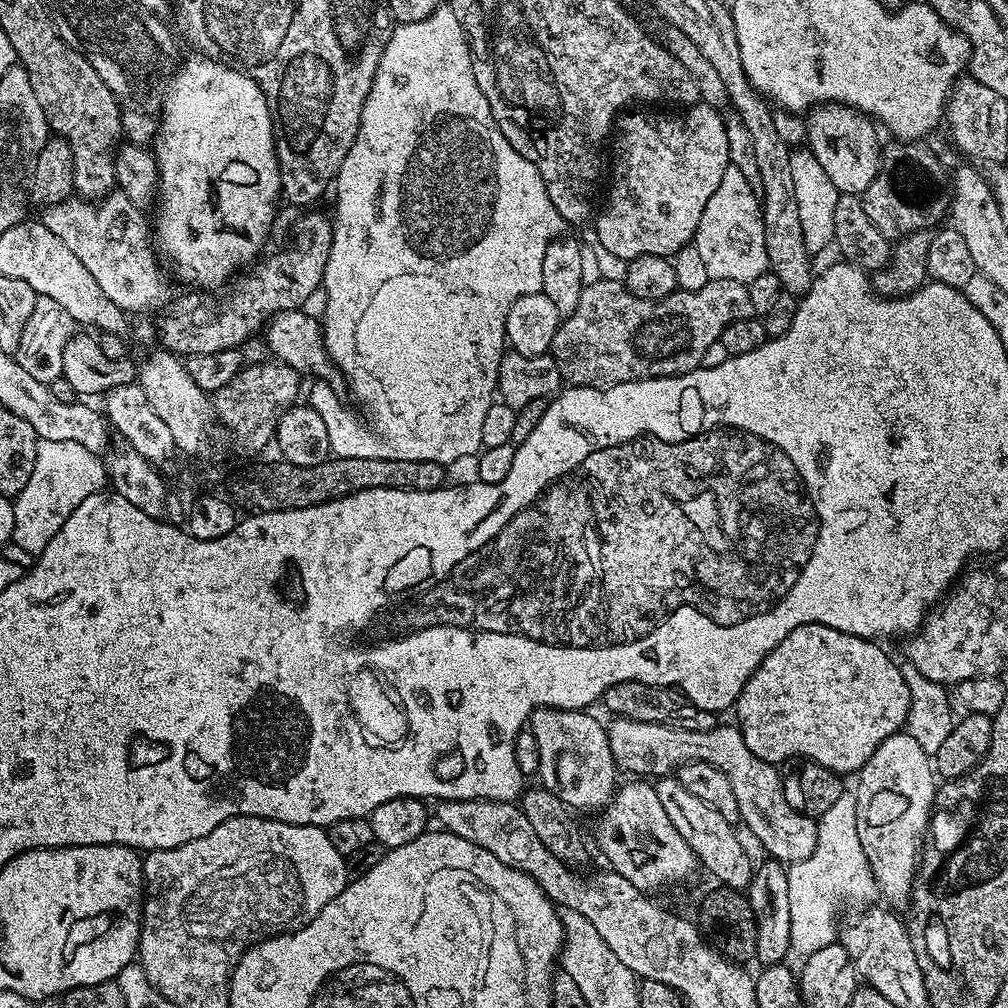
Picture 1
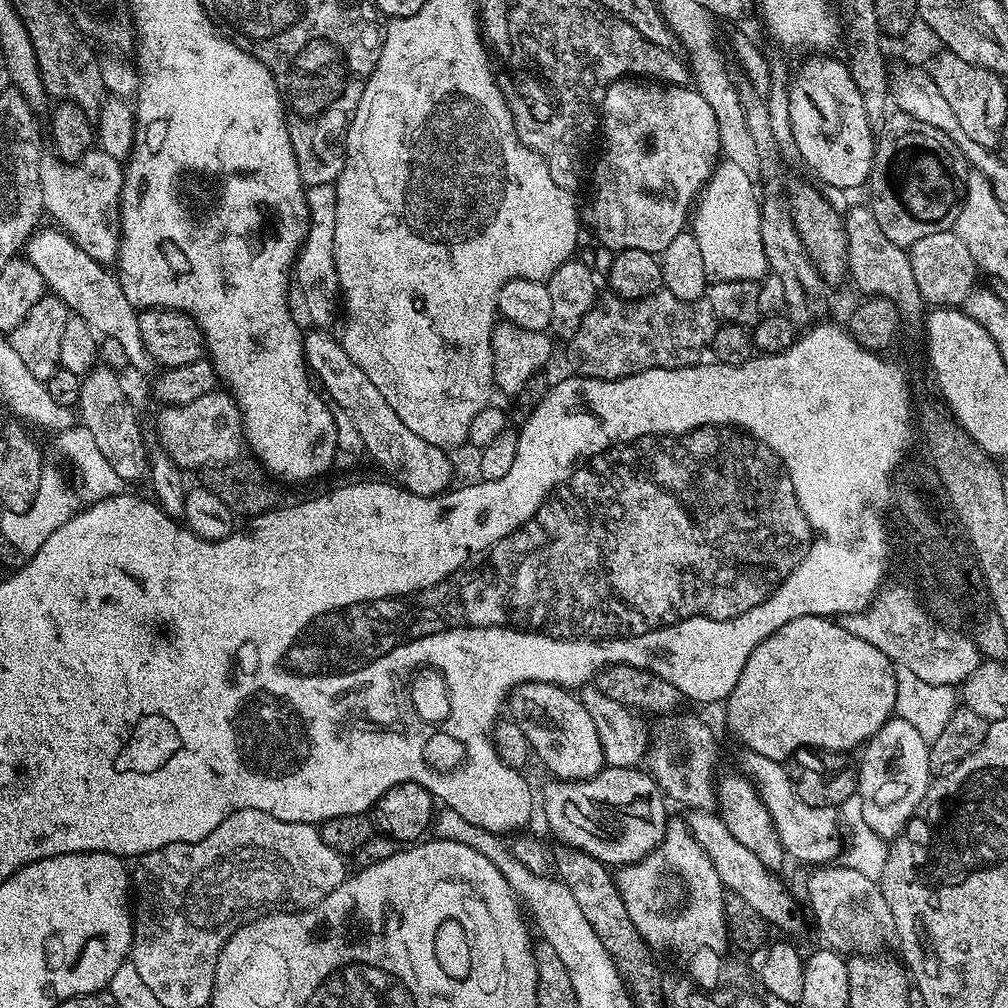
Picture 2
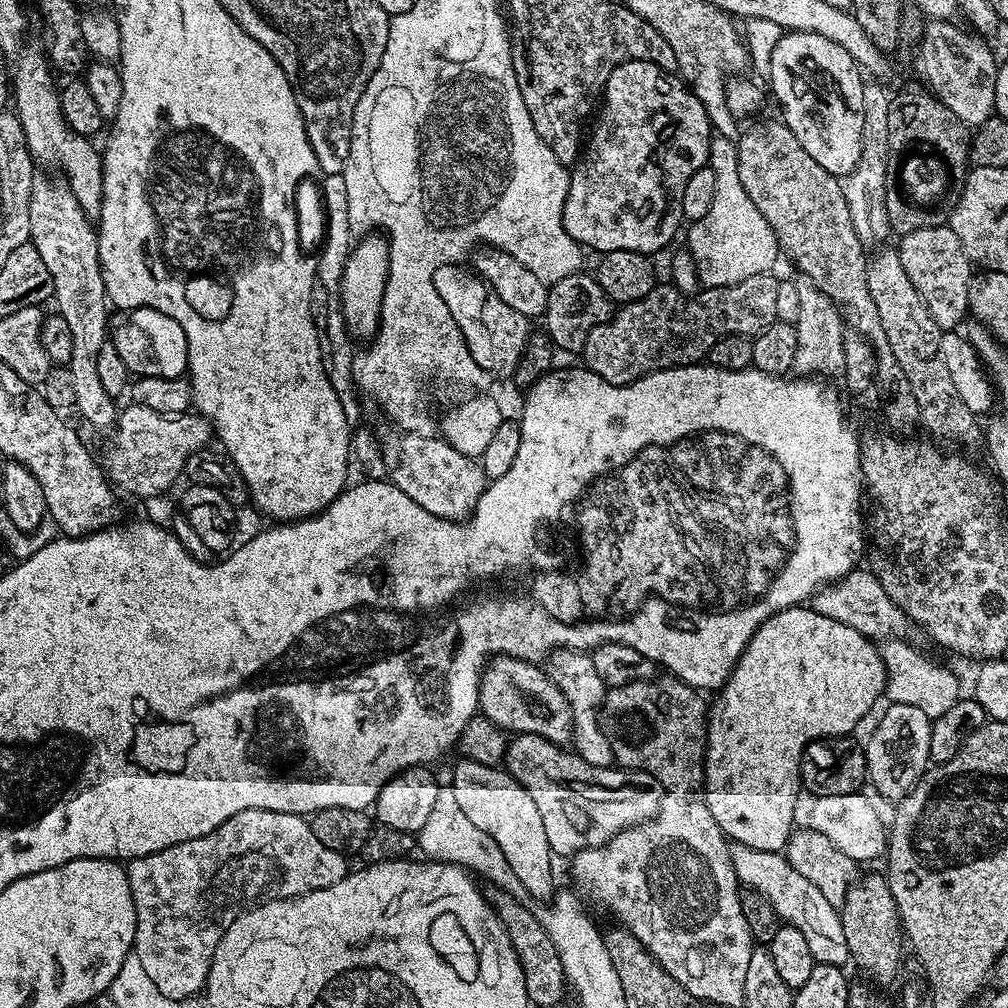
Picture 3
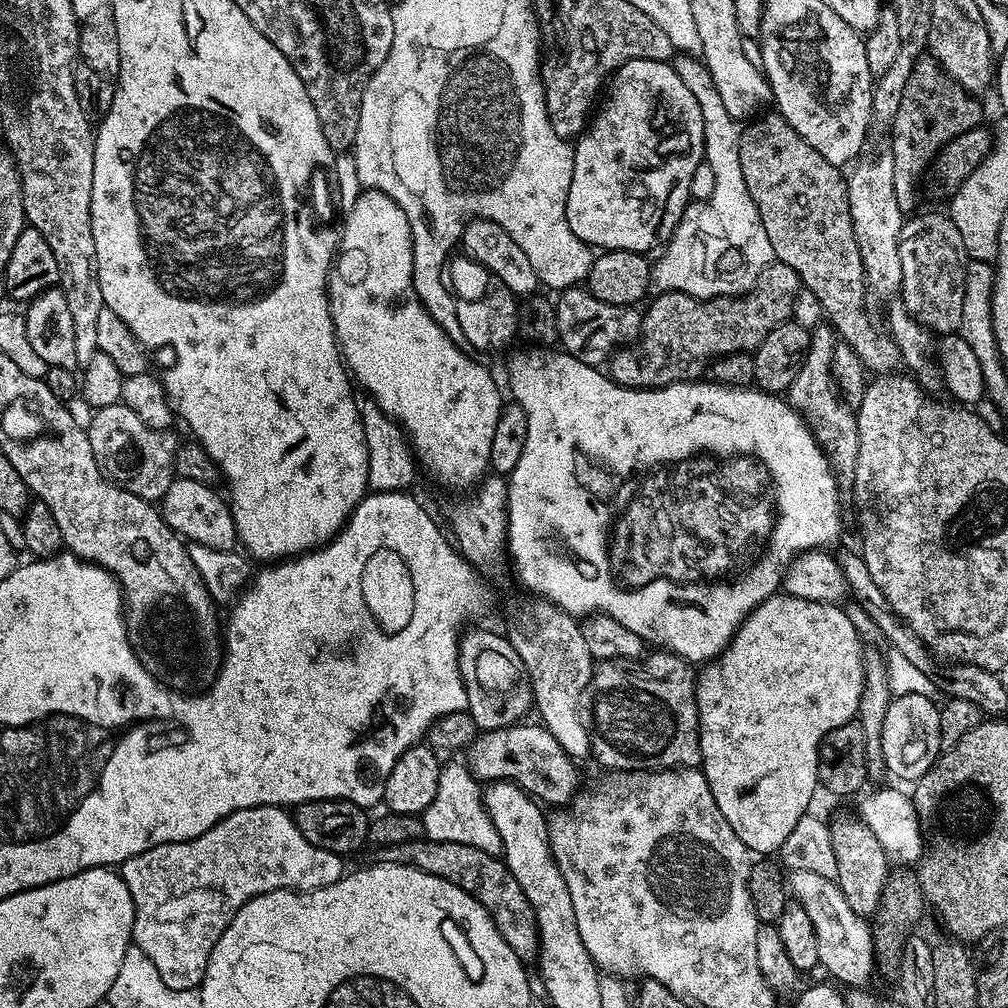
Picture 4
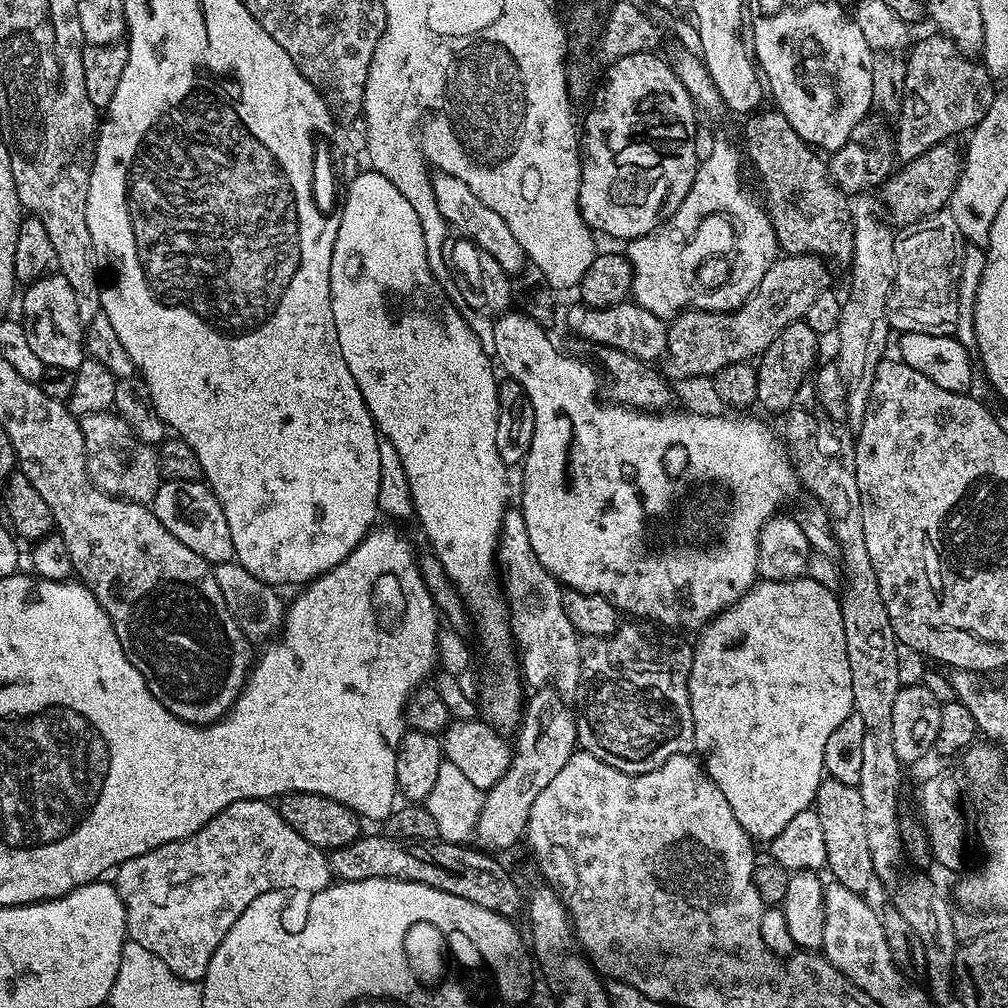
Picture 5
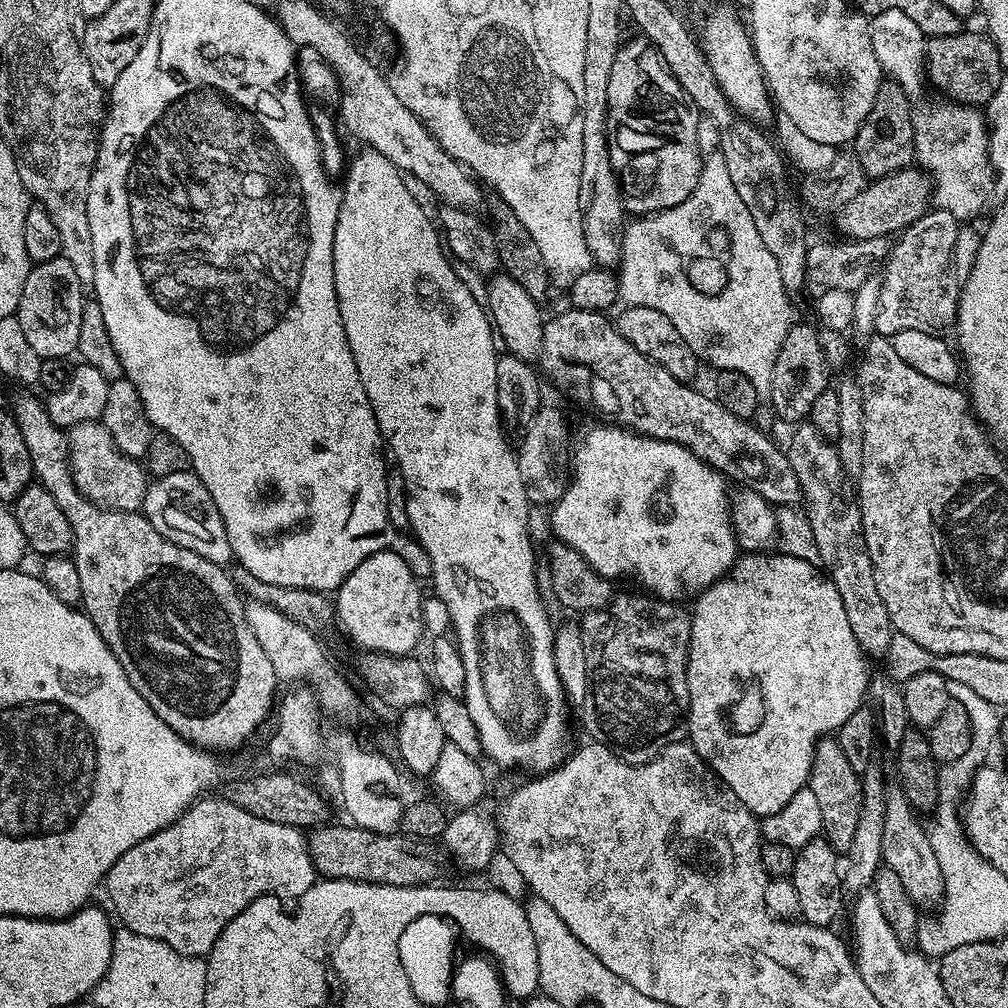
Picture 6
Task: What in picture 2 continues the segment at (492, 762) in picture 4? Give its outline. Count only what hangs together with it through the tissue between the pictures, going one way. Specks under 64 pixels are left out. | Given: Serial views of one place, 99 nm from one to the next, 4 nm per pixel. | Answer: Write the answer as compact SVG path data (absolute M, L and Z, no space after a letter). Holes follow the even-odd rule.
M605 766L596 776L588 780L552 778L549 781L544 788L544 820L548 823L549 830L560 839L561 845L582 850L590 854L590 858L598 858L603 864L623 866L637 864L662 842L670 819L669 805L666 803L664 793L660 791L647 771L639 767L610 768Z

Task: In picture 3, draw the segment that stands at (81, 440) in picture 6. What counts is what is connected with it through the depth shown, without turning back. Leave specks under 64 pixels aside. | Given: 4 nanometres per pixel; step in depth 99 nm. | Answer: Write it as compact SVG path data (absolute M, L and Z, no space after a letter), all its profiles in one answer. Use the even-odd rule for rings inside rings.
M129 403L127 407L128 408L121 407L119 409L118 415L116 417L116 423L110 432L112 437L110 437L109 440L104 444L104 460L102 456L102 468L106 473L108 480L111 481L111 483L115 485L115 487L119 489L121 493L124 491L129 492L129 494L132 496L160 496L164 491L167 490L168 487L171 486L172 483L175 482L176 479L181 479L186 462L190 458L190 454L199 452L201 448L205 447L205 445L209 443L208 439L210 441L213 439L214 433L212 430L212 425L207 419L205 419L205 417L199 414L171 416L170 414L158 414L158 410L150 410L150 406L142 406L141 404Z

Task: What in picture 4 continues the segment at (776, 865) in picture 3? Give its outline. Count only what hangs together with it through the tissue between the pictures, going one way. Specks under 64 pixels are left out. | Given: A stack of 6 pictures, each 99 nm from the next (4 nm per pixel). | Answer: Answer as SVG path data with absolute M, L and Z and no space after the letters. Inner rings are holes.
M789 871L786 887L795 903L801 904L806 914L810 914L810 922L814 922L814 934L818 938L819 967L825 968L833 976L829 977L841 985L867 985L864 983L874 976L872 929L865 917L850 910L850 902L846 902L840 885L830 876Z

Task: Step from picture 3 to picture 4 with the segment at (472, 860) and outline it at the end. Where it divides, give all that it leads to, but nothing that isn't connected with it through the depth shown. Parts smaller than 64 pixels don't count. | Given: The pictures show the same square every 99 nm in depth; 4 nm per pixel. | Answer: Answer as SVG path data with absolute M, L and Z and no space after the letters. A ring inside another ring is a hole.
M445 763L438 778L438 791L434 793L434 802L422 814L424 834L427 839L438 842L458 842L462 846L474 846L474 850L491 852L501 851L500 835L494 830L488 812L484 809L481 785L478 783L467 763Z

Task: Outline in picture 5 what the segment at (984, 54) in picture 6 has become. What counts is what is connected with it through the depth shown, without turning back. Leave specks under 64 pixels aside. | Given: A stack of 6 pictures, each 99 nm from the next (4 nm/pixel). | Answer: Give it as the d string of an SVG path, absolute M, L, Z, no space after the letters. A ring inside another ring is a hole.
M933 34L915 44L906 52L904 97L894 120L894 152L901 161L913 160L935 144L951 141L955 132L967 133L975 128L998 91L983 63L965 58L950 38Z

